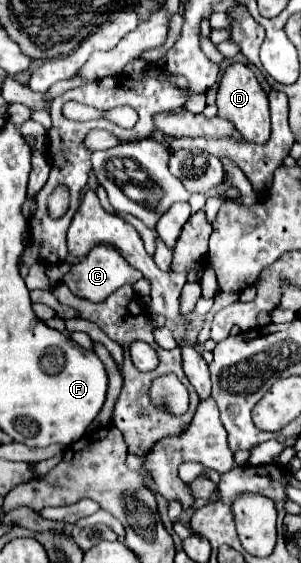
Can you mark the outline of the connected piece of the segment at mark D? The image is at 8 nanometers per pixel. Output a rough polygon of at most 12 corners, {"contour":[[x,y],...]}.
{"contour":[[230,64],[218,116],[244,140],[270,138],[268,96],[246,64]]}

